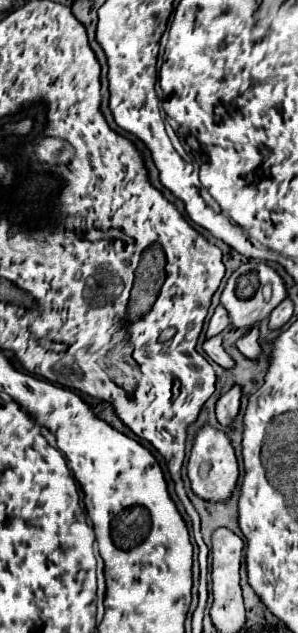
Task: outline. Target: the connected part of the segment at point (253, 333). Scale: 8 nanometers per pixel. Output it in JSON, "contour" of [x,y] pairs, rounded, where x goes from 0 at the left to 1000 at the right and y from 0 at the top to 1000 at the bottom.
{"contour":[[[866,518],[832,521],[832,524],[792,540],[792,547],[799,547],[799,553],[805,553],[826,566],[866,569],[872,559],[879,559],[879,550],[872,550],[872,543],[866,543]]]}

